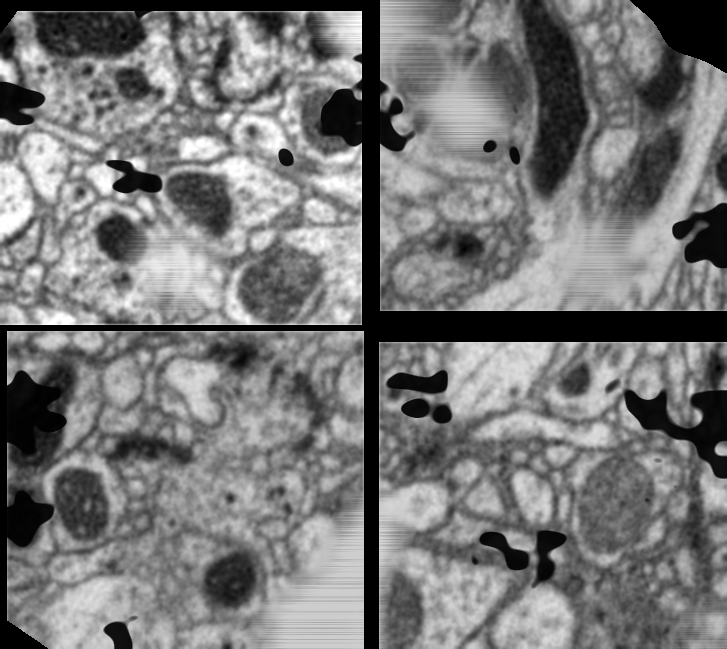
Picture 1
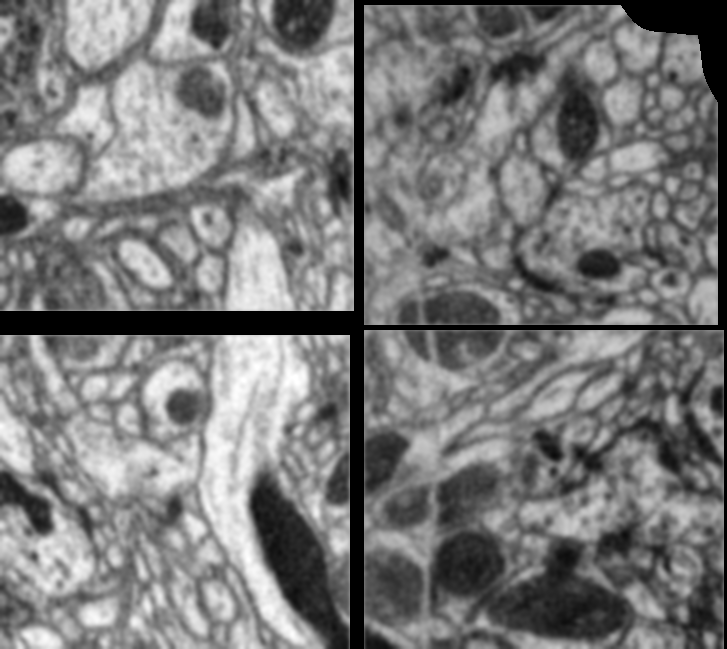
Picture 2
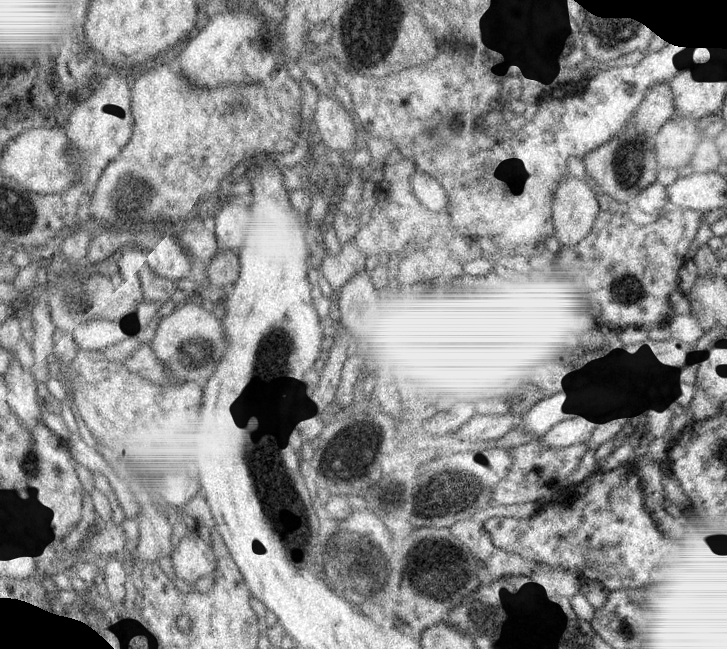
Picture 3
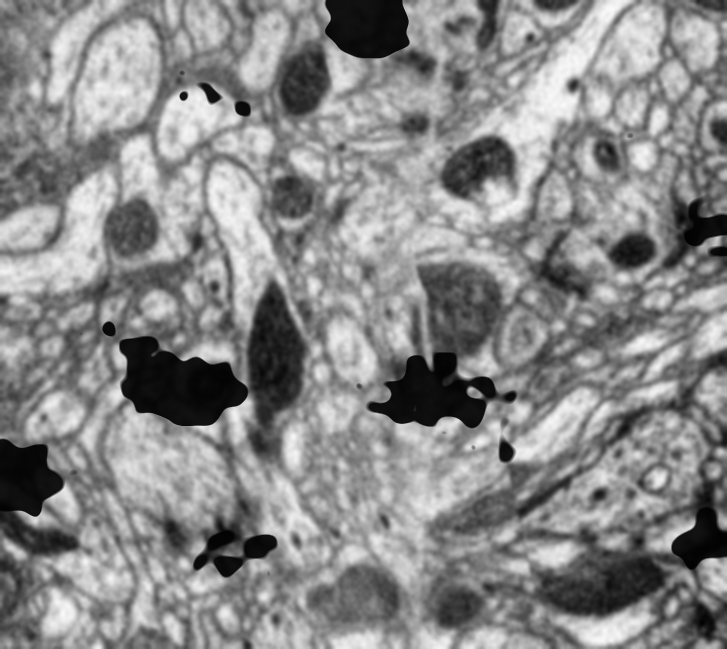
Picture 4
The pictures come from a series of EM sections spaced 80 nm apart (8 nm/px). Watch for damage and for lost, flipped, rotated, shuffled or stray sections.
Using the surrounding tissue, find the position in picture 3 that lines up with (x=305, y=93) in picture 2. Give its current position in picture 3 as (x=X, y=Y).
(x=365, y=109)

